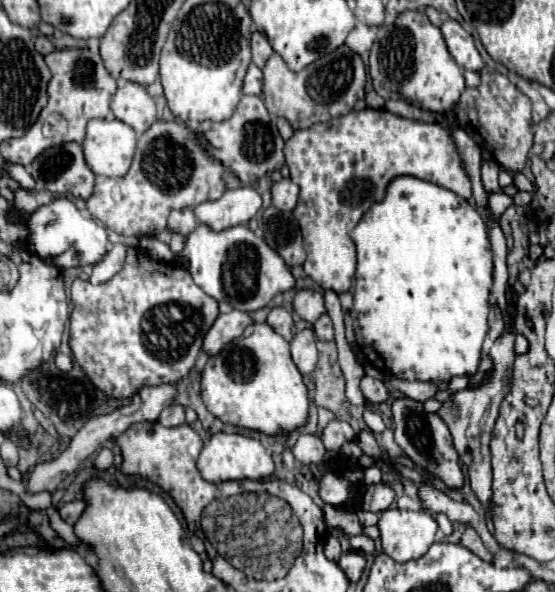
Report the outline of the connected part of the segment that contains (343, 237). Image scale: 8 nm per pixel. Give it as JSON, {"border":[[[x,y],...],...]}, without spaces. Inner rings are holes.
{"border":[[[364,108],[360,112],[352,110],[346,116],[338,116],[334,120],[314,124],[306,130],[296,130],[294,136],[286,142],[284,156],[290,168],[290,178],[300,186],[300,196],[298,196],[298,206],[294,208],[294,216],[300,224],[304,236],[304,248],[308,254],[304,262],[304,272],[316,284],[320,284],[322,290],[334,290],[338,296],[352,288],[352,280],[356,272],[356,248],[348,232],[358,224],[362,214],[374,202],[384,198],[386,186],[392,178],[408,174],[438,184],[442,188],[448,188],[462,198],[472,196],[470,180],[460,164],[452,136],[444,126],[400,118],[384,108],[382,110]]]}

